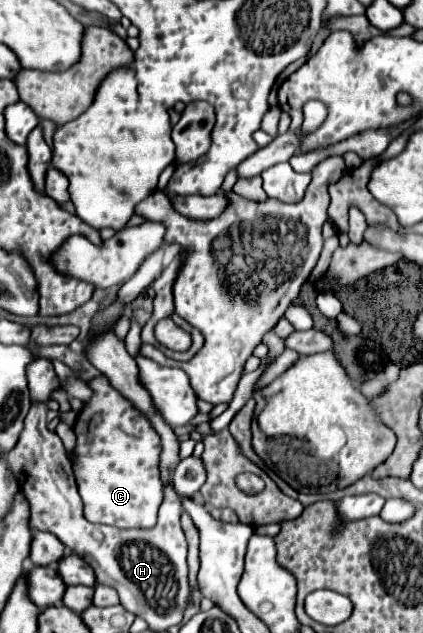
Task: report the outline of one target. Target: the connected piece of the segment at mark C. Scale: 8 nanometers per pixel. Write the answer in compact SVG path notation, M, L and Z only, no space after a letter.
M105 375L89 379L87 385L93 395L83 403L73 425L77 441L67 455L85 503L85 519L119 529L155 527L157 509L163 499L163 481L159 473L161 437L153 431L151 421L111 387Z

